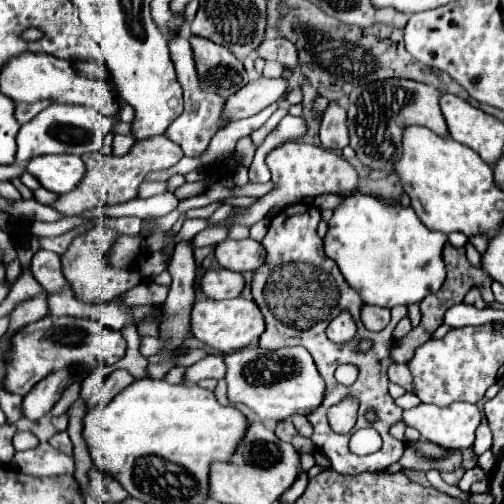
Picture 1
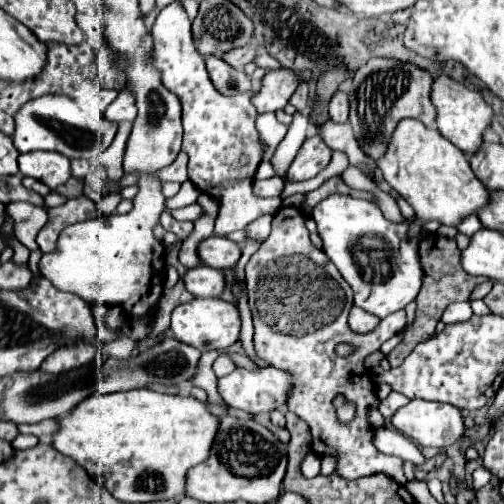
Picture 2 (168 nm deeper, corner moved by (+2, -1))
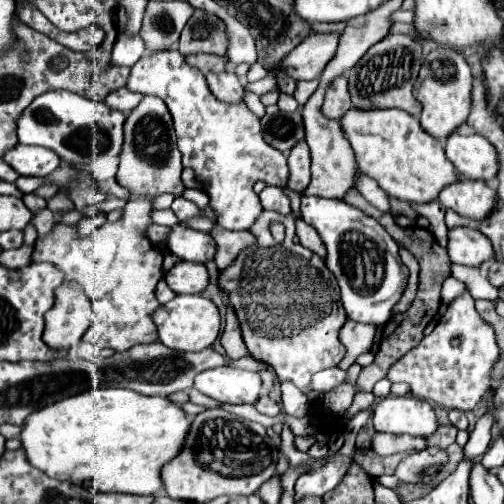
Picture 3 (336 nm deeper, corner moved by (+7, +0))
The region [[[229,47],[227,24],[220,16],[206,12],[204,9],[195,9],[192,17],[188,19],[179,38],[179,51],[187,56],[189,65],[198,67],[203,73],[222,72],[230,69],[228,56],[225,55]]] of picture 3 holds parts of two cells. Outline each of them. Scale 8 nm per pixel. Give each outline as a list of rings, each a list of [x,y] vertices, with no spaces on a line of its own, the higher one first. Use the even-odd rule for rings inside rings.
[[[195,9],[179,38],[179,51],[192,54],[224,55],[229,47],[227,24],[220,16]]]
[[[192,54],[187,55],[189,65],[198,67],[203,73],[207,72],[222,72],[230,69],[228,56],[216,54]]]

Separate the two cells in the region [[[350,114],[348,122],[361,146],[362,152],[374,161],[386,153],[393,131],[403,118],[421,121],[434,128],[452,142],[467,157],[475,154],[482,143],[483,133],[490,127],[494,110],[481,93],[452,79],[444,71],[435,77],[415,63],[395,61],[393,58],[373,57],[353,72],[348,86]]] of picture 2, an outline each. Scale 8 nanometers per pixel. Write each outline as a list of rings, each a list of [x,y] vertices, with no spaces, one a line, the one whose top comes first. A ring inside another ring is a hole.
[[[373,57],[353,72],[348,86],[350,114],[348,122],[361,146],[362,152],[374,161],[386,153],[393,131],[403,118],[421,121],[436,129],[436,109],[431,103],[430,92],[434,77],[415,63],[395,61],[393,58]]]
[[[444,71],[433,79],[430,100],[436,109],[436,130],[463,151],[467,157],[475,154],[481,146],[483,133],[490,127],[494,117],[494,110],[483,100],[481,93],[468,88],[461,81],[452,79],[449,72]]]

